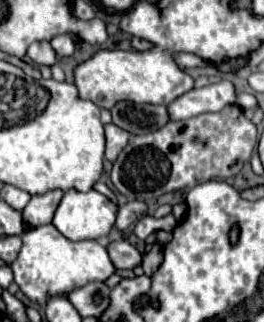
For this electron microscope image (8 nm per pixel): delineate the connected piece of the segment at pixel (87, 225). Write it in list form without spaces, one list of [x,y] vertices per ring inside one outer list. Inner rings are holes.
[[[70,189],[64,193],[56,213],[54,213],[54,221],[52,225],[68,239],[78,241],[78,239],[102,239],[108,235],[108,231],[112,229],[114,221],[116,221],[116,211],[118,207],[102,193],[98,193],[96,189],[90,189],[86,193]]]

